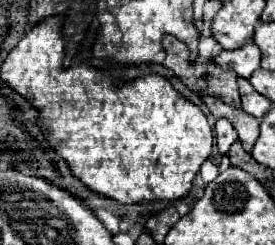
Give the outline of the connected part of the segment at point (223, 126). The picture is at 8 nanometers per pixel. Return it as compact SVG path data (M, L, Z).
M217 119L217 123L215 123L215 139L217 139L217 151L221 155L227 155L233 141L237 141L237 133L235 133L233 125L227 119Z

